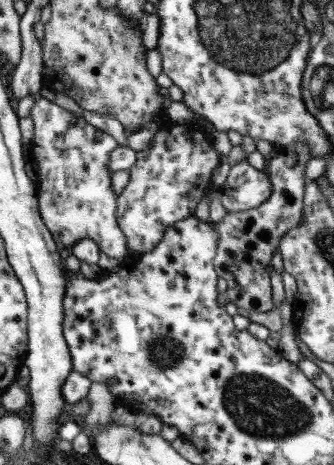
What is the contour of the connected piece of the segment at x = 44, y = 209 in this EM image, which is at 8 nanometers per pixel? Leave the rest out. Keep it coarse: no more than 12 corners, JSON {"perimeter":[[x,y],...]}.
{"perimeter":[[43,97],[30,154],[57,246],[130,249],[112,186],[116,138]]}

